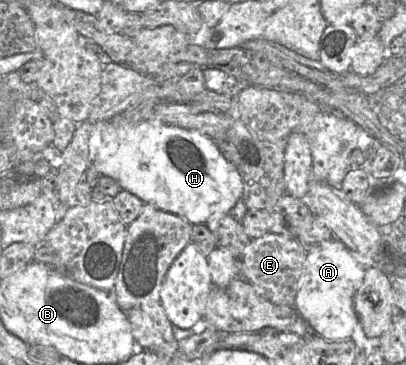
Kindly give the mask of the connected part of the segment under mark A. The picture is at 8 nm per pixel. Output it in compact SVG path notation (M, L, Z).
M335 237L306 254L304 273L294 308L306 321L310 332L328 341L351 339L357 333L361 333L359 319L353 307L353 298L362 284L364 274L365 269Z

